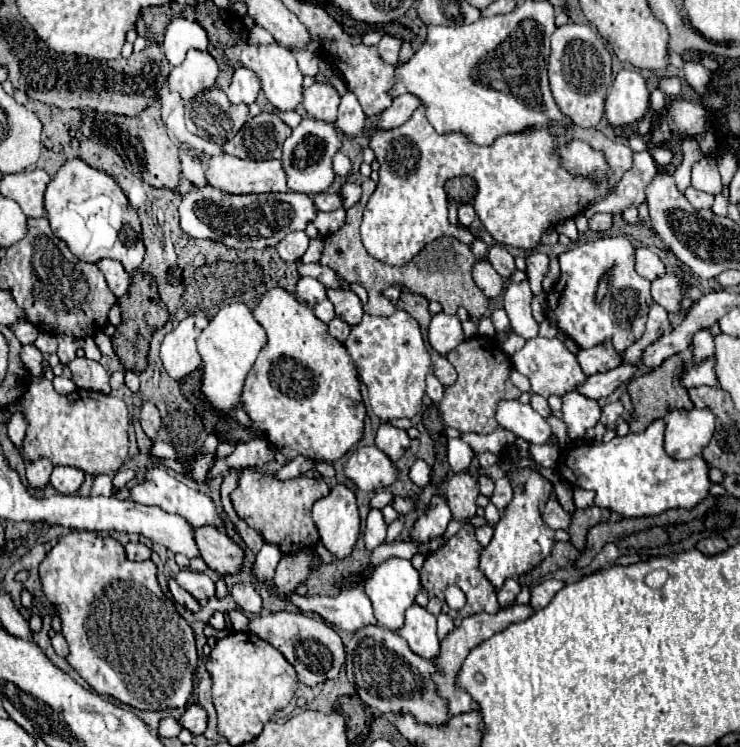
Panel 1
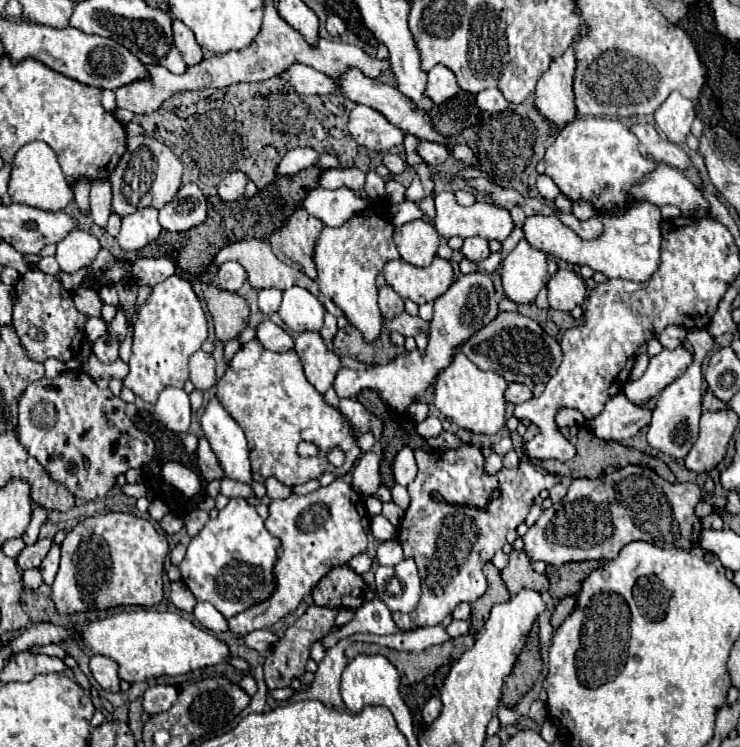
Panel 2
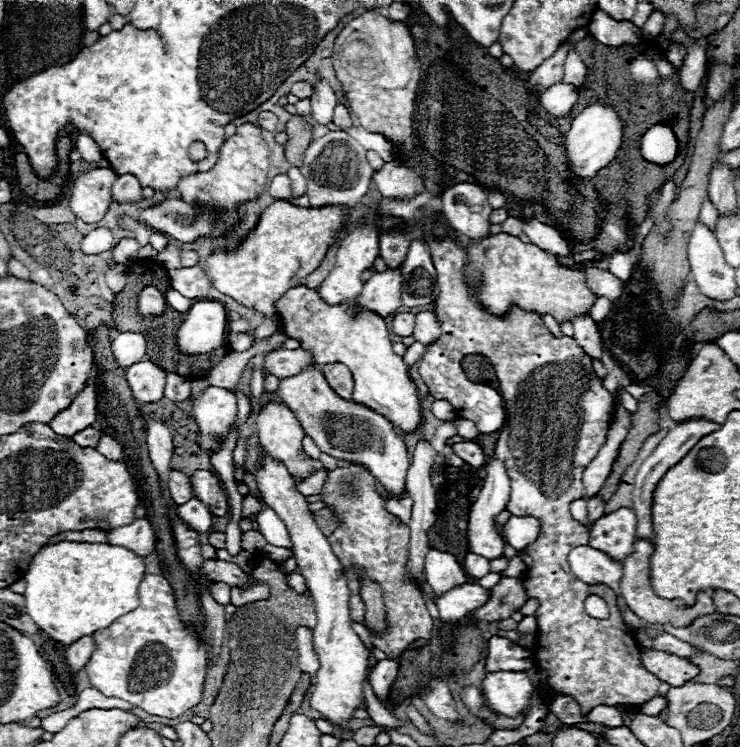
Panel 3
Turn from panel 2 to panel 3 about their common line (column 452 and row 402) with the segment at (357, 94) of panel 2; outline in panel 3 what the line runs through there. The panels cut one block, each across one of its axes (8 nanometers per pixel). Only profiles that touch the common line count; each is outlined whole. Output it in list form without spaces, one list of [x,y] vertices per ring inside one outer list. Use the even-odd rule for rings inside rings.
[[[142,360],[142,362],[136,362],[134,366],[128,366],[126,380],[138,402],[156,404],[158,400],[164,398],[166,370],[150,360]]]

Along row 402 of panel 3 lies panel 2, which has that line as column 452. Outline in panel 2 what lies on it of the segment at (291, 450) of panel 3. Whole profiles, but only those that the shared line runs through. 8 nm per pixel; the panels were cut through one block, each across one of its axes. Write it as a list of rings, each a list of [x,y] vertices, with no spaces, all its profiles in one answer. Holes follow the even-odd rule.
[[[438,256],[428,268],[416,268],[404,260],[390,260],[384,266],[384,278],[394,288],[394,292],[400,294],[404,300],[410,298],[416,304],[424,304],[424,302],[434,302],[438,296],[442,296],[450,288],[450,284],[454,282],[454,270],[448,260],[438,258]]]

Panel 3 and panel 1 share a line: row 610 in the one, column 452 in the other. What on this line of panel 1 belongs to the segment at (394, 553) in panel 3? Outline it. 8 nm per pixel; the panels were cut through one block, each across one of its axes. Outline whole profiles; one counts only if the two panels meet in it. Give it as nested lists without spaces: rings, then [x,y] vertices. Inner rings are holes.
[[[486,336],[464,340],[446,358],[456,368],[458,380],[454,386],[444,390],[444,398],[440,402],[444,424],[456,428],[458,432],[476,432],[476,434],[494,432],[498,428],[498,424],[494,422],[496,402],[500,402],[502,398],[506,400],[520,398],[520,390],[510,382],[510,370],[512,370],[510,358],[502,352],[496,340]]]

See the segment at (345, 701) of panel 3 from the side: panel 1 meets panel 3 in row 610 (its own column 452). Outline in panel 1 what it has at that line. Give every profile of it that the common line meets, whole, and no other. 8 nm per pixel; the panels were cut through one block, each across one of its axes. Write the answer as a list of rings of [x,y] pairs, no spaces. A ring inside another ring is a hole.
[[[438,312],[432,316],[430,322],[430,346],[446,356],[450,350],[454,350],[462,340],[464,340],[464,332],[462,332],[462,324],[456,316],[448,316],[444,312]]]

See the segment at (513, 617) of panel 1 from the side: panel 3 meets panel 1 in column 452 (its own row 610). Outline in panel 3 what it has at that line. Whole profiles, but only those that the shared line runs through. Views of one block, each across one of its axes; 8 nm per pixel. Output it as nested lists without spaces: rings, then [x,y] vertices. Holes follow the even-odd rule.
[[[636,540],[634,544],[634,552],[630,556],[626,556],[624,560],[624,574],[622,574],[622,580],[620,580],[620,596],[624,598],[626,606],[638,616],[642,618],[644,622],[648,622],[650,626],[652,624],[658,624],[658,626],[664,626],[664,624],[672,624],[674,628],[680,628],[680,626],[688,626],[694,618],[702,616],[702,614],[714,614],[716,608],[712,604],[712,596],[708,592],[700,592],[696,596],[696,604],[692,608],[684,608],[682,602],[668,602],[668,600],[662,600],[658,598],[654,592],[652,592],[652,586],[650,586],[650,556],[654,552],[654,546],[652,546],[652,540]]]

